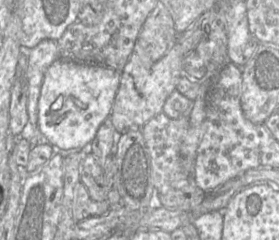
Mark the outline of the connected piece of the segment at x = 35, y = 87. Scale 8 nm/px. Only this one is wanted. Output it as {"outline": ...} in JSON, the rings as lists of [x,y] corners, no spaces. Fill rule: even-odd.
{"outline":[[[44,39],[30,50],[23,50],[21,47],[17,63],[17,76],[19,73],[25,73],[28,81],[28,121],[38,138],[42,136],[38,129],[38,101],[45,73],[59,59],[56,41]]]}

